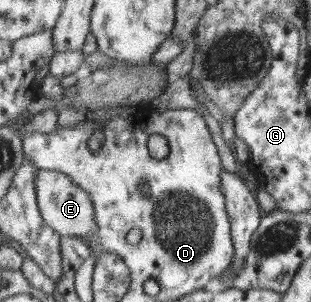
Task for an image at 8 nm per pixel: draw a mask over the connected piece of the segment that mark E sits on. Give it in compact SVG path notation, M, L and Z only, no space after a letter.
M38 170L35 186L37 186L38 203L45 222L64 236L82 238L91 248L91 244L98 238L100 232L92 196L81 186L77 186L67 173L56 170Z

